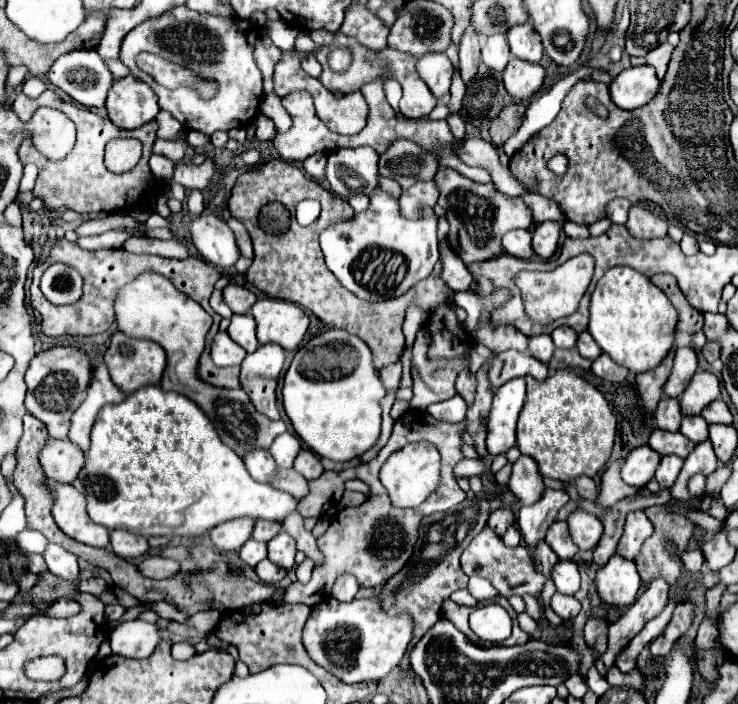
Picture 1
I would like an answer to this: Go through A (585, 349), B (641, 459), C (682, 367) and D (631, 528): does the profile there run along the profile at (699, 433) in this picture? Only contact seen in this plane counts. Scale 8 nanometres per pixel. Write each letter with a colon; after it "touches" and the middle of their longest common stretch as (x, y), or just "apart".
A: apart
B: apart
C: apart
D: apart

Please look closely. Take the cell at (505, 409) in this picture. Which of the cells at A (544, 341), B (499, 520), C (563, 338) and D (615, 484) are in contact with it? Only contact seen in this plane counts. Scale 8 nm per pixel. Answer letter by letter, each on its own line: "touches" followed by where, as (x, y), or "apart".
A: apart
B: apart
C: apart
D: apart

